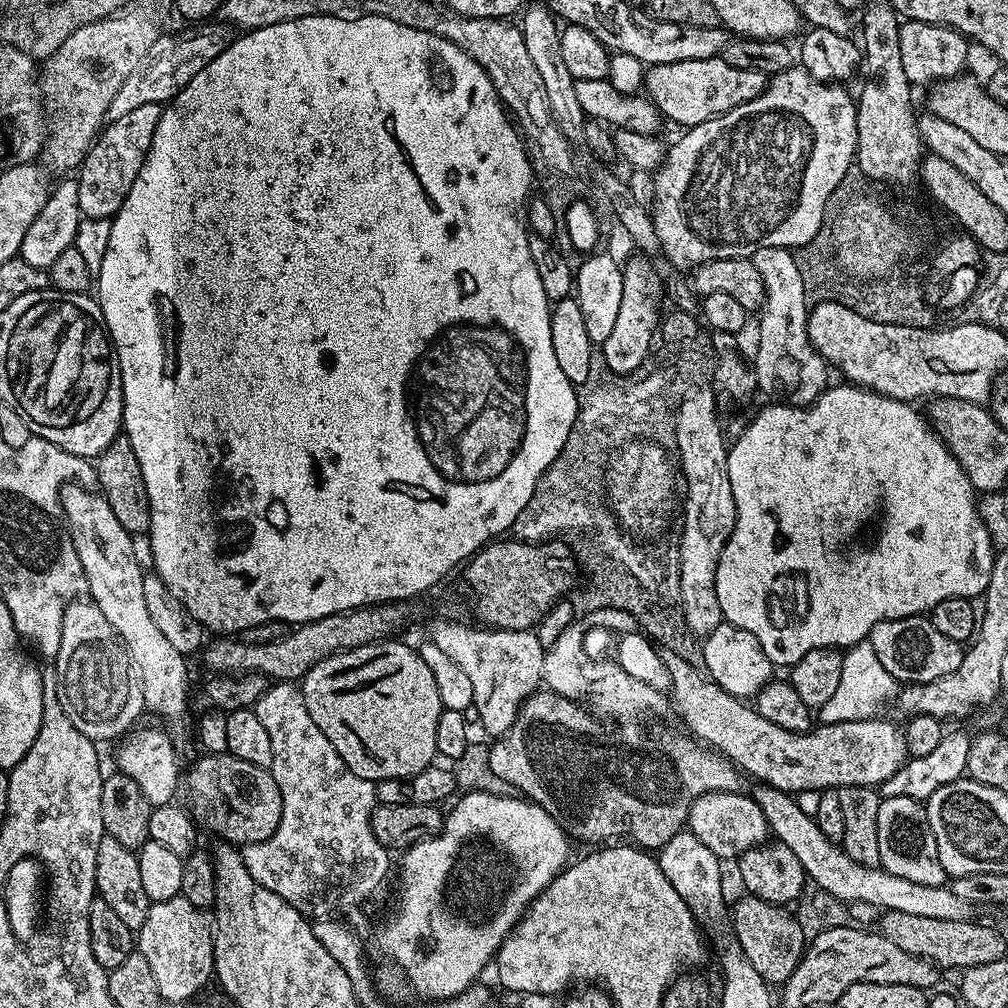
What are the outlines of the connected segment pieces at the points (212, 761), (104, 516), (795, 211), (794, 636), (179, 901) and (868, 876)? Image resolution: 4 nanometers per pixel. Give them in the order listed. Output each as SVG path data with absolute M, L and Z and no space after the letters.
M204 754L201 757L186 772L188 796L192 799L191 815L201 821L204 819L224 842L243 846L261 844L270 838L274 830L278 830L278 822L282 818L282 794L271 771L250 766L250 762L242 762L242 758L227 754Z
M69 482L60 489L60 505L64 511L64 518L68 521L68 532L72 535L74 550L78 550L78 562L84 571L86 592L95 600L98 610L106 614L106 622L110 622L113 633L120 637L124 649L128 651L128 657L136 667L136 672L142 682L144 691L144 707L149 713L157 712L160 716L176 716L184 708L188 700L188 663L186 657L174 650L169 639L154 626L150 618L150 611L146 610L146 599L143 594L143 580L145 569L140 569L136 561L136 548L132 545L133 533L118 523L114 518L114 510L110 510L110 502L106 502L99 491L87 492L85 485L80 482Z
M790 67L785 72L779 72L778 75L771 77L767 81L763 94L758 98L739 104L737 108L731 108L729 112L724 112L721 116L695 124L683 133L685 136L676 145L671 145L667 149L667 156L654 172L656 197L650 205L650 212L652 212L652 224L656 227L656 240L674 267L694 270L700 264L711 260L725 260L735 256L750 258L763 248L800 250L812 241L814 234L818 234L824 221L824 211L828 206L830 194L834 194L837 186L844 183L856 158L856 143L858 142L856 106L853 97L848 97L848 92L844 88L847 87L836 82L816 80L805 68Z
M840 382L837 388L836 385L829 386L816 402L809 404L807 408L794 408L790 404L779 402L772 402L769 405L769 408L762 409L753 418L752 425L736 441L731 441L728 448L728 483L730 490L733 491L737 514L733 532L721 552L721 557L718 558L716 590L723 619L734 626L750 630L750 634L754 634L754 638L758 638L762 650L771 658L773 665L797 664L805 654L815 648L847 650L859 644L860 641L867 640L870 634L870 629L868 629L868 576L864 576L864 568L856 568L856 572L852 572L852 568L840 568L840 576L836 576L836 572L832 572L832 568L828 568L828 564L808 564L808 556L792 556L792 536L796 536L796 540L808 540L808 508L804 508L804 504L816 504L816 508L820 508L820 516L824 516L824 520L828 520L828 528L832 528L832 532L836 532L836 536L856 536L856 532L860 532L860 528L864 528L864 524L868 524L868 520L872 520L872 516L852 516L852 512L860 512L860 508L840 508L840 504L872 504L872 508L876 508L876 504L888 504L888 500L892 500L892 504L896 504L896 508L900 508L900 520L896 520L896 524L908 524L908 528L880 528L880 540L876 540L876 556L884 556L884 560L888 560L888 620L927 613L934 605L946 598L955 596L976 598L988 591L994 559L994 545L980 517L978 500L974 495L972 484L960 463L954 458L954 454L948 449L947 444L936 433L936 429L921 413L920 417L912 409L915 407L911 403L883 396L872 392L869 388L857 388L855 384Z
M178 895L169 901L149 903L146 922L138 930L138 951L142 958L146 958L151 972L154 974L154 982L158 982L158 994L161 1001L172 1004L180 1004L183 1000L191 998L195 992L200 992L214 976L214 920L205 909L198 906L190 906L186 898Z
M767 786L757 789L754 799L766 818L769 833L779 843L790 846L794 858L802 862L805 877L820 891L827 892L833 901L849 900L852 904L869 904L872 908L880 908L879 910L918 914L922 918L946 918L950 922L973 919L973 905L962 902L962 898L958 898L951 887L918 886L918 882L898 878L881 867L867 868L854 862L854 858L847 856L839 843L826 838L826 834L818 830L815 819L800 809L800 804L796 801L799 799L795 795Z

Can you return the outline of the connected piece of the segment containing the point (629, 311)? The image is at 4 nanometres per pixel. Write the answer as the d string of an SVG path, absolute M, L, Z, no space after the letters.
M632 258L623 265L624 285L622 302L618 305L618 319L610 329L610 338L602 345L602 357L605 366L615 377L628 377L639 373L652 351L652 336L657 335L662 319L660 308L660 280L656 272L644 260Z

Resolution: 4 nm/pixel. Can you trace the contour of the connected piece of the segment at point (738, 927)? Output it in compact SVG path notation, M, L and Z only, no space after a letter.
M744 894L736 908L734 904L731 909L730 928L736 933L738 942L742 942L742 950L746 958L750 958L750 966L754 966L754 970L758 970L770 986L783 986L804 957L806 937L802 934L802 926L798 926L795 915L787 907Z

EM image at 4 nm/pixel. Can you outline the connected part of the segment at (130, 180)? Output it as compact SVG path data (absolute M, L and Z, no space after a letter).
M159 104L134 106L130 114L122 114L122 118L104 124L102 131L93 141L91 150L80 163L78 175L75 177L78 182L81 217L111 220L116 215L126 194L130 194L130 186L134 186L134 178L138 178L138 170L142 170L142 162L150 150L154 130L158 130L161 111Z

